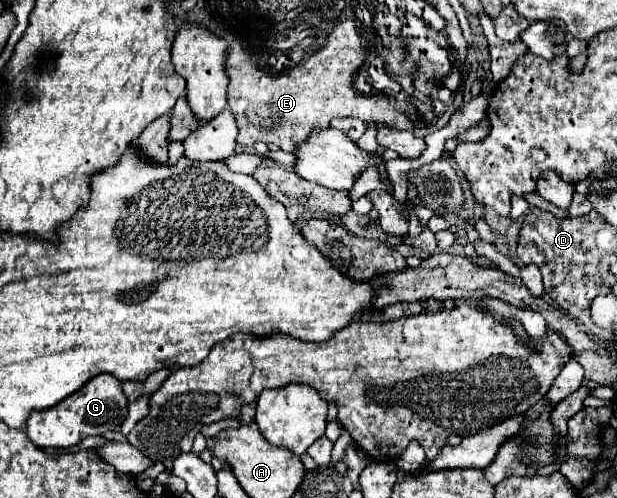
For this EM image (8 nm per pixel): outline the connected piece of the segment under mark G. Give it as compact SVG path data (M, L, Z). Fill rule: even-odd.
M103 373L93 377L79 393L69 395L57 407L33 411L33 415L27 419L27 435L37 447L73 447L81 443L85 437L91 435L103 435L111 429L119 429L123 419L127 417L127 397L123 395L121 381L117 381L113 375Z

